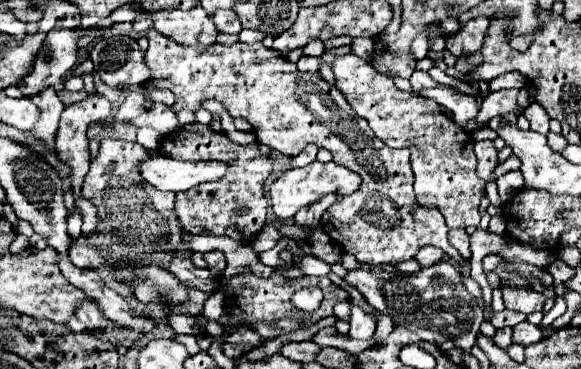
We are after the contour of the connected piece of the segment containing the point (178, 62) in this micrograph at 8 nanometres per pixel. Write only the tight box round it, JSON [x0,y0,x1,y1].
[143,28,471,268]

